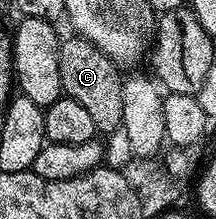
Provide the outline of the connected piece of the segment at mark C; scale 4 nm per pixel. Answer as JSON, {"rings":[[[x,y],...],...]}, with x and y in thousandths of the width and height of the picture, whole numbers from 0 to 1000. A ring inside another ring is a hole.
{"rings":[[[333,155],[329,178],[296,174],[273,205],[273,292],[282,297],[282,388],[296,438],[361,461],[412,511],[444,603],[546,603],[569,575],[579,443],[556,311],[500,251],[468,242],[431,187]],[[556,338],[556,342],[551,342]]]}

